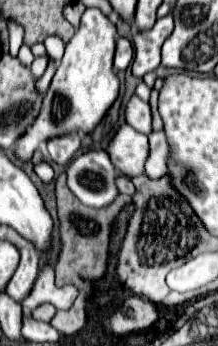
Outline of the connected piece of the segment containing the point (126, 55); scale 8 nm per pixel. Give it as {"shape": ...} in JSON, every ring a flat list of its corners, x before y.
{"shape":[[117,38,117,50,115,50,115,70,125,70,131,64,133,58,133,46,127,38]]}

